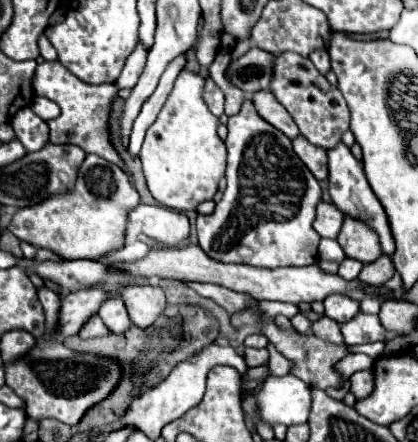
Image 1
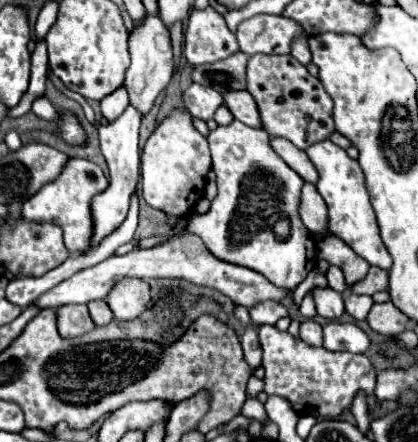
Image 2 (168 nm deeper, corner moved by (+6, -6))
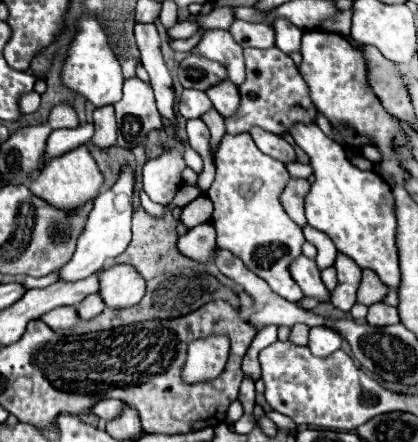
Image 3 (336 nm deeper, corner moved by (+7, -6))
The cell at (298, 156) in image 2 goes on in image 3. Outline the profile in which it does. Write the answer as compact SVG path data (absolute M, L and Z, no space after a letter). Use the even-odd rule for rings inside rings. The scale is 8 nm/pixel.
M258 126L250 128L250 136L252 136L252 140L256 142L256 146L258 146L264 154L268 154L268 156L272 156L272 158L276 158L276 160L280 160L280 162L284 162L284 164L296 160L294 148L292 148L284 138L276 136L276 134L272 134L272 132L266 132L266 130L258 128Z

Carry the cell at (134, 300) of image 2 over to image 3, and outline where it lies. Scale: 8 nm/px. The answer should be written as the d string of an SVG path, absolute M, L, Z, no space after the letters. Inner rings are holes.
M114 264L100 272L100 296L108 308L128 308L144 296L146 282L132 264Z

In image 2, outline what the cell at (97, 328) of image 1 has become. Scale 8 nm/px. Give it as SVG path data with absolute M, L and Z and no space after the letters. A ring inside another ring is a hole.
M67 304L67 306L59 308L57 318L59 318L57 320L59 322L59 334L63 338L83 336L95 328L85 304Z

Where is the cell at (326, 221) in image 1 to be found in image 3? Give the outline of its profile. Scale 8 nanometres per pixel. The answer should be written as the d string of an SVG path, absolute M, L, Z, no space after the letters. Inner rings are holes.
M290 178L286 188L280 194L280 204L284 206L286 214L298 224L306 226L306 216L304 216L304 196L308 194L310 182L302 178Z

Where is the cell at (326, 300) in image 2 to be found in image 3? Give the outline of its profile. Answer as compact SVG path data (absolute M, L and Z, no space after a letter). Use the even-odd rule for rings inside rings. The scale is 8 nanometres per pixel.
M302 254L290 262L288 270L290 270L292 278L296 280L296 284L300 286L300 290L304 292L304 296L314 296L320 302L328 300L330 292L324 290L324 284L320 280L320 270L318 270L314 260L310 260Z

